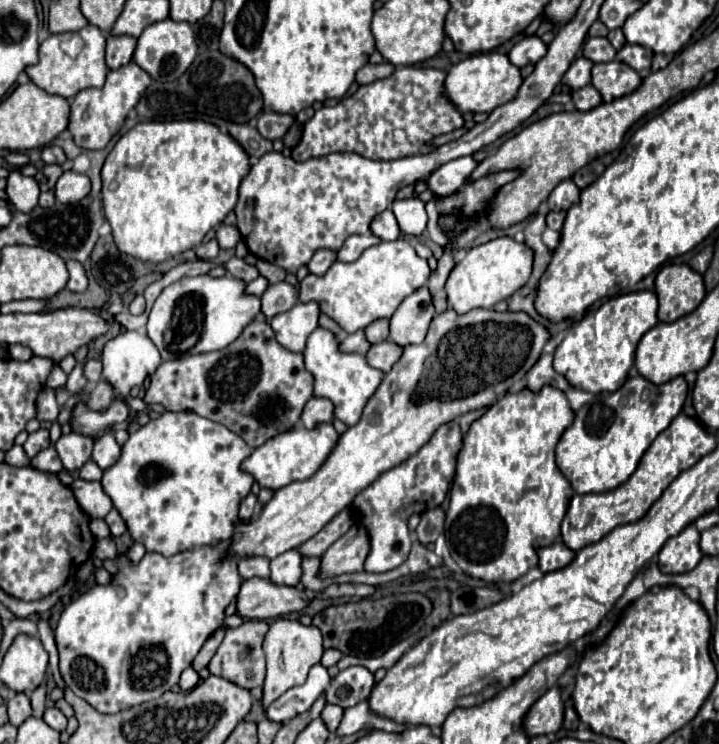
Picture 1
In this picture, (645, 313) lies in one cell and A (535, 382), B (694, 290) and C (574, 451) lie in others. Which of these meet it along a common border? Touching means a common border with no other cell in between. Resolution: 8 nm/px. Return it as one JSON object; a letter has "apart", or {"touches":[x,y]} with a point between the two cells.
{"A":{"touches":[560,373]},"B":{"touches":[658,305]},"C":{"touches":[615,389]}}

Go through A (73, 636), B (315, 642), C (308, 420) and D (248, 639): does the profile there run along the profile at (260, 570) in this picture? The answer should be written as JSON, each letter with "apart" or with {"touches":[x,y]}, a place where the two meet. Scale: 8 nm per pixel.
{"A":{"touches":[237,570]},"B":"apart","C":"apart","D":"apart"}

